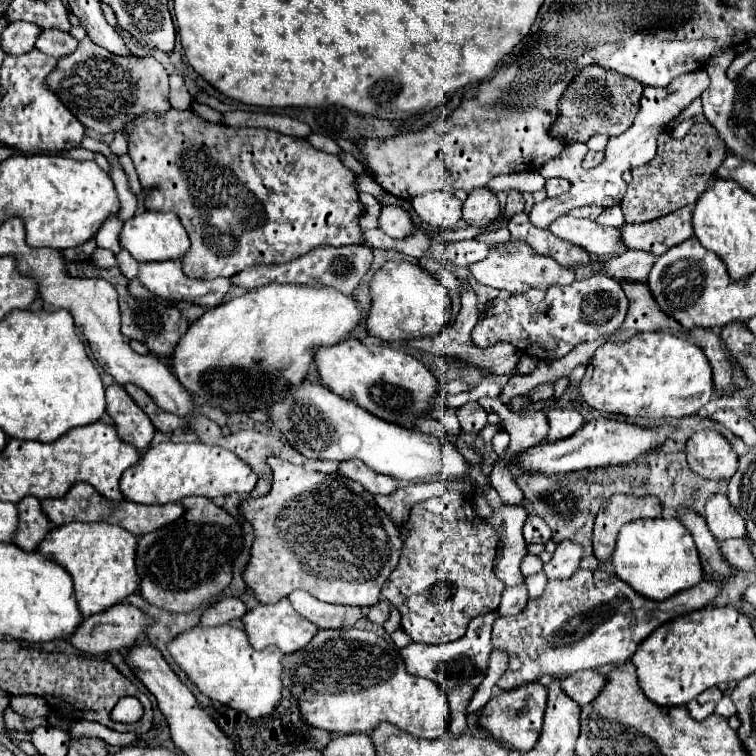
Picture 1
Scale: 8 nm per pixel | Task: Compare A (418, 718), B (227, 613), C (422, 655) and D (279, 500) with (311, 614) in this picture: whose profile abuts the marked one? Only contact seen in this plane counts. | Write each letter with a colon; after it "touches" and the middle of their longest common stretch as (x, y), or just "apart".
A: touches (338, 627)
B: apart
C: apart
D: touches (326, 601)

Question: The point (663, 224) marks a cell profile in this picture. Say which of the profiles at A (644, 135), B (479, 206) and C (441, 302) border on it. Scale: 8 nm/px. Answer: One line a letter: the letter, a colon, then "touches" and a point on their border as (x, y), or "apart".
A: apart
B: apart
C: apart

